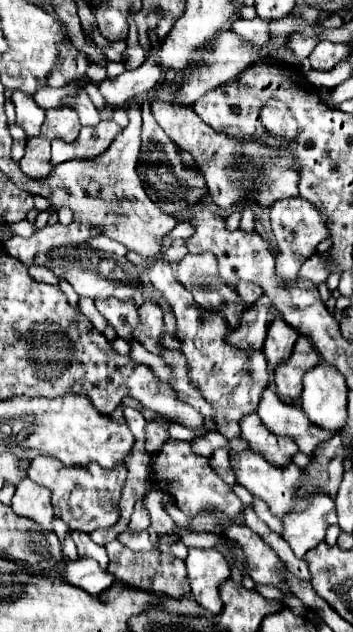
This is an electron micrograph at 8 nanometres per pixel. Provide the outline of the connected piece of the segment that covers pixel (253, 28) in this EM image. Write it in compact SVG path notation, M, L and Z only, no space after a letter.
M256 17L256 19L252 19L252 21L236 19L236 21L234 21L234 31L236 31L242 39L254 43L256 47L262 47L264 41L266 41L268 35L270 35L268 21L260 19L260 17Z

